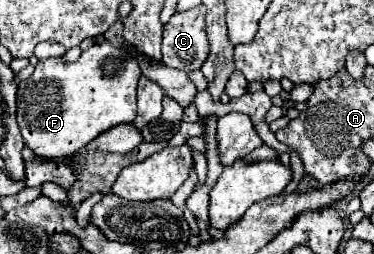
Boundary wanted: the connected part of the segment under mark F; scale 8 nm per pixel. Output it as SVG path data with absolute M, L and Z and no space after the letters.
M107 41L97 43L91 49L83 51L75 63L63 63L61 57L39 61L33 75L25 79L17 89L17 123L25 145L37 157L43 159L69 157L87 147L89 141L93 141L99 133L121 123L131 123L137 113L135 89L139 77L141 69L137 61L125 49L113 47Z

